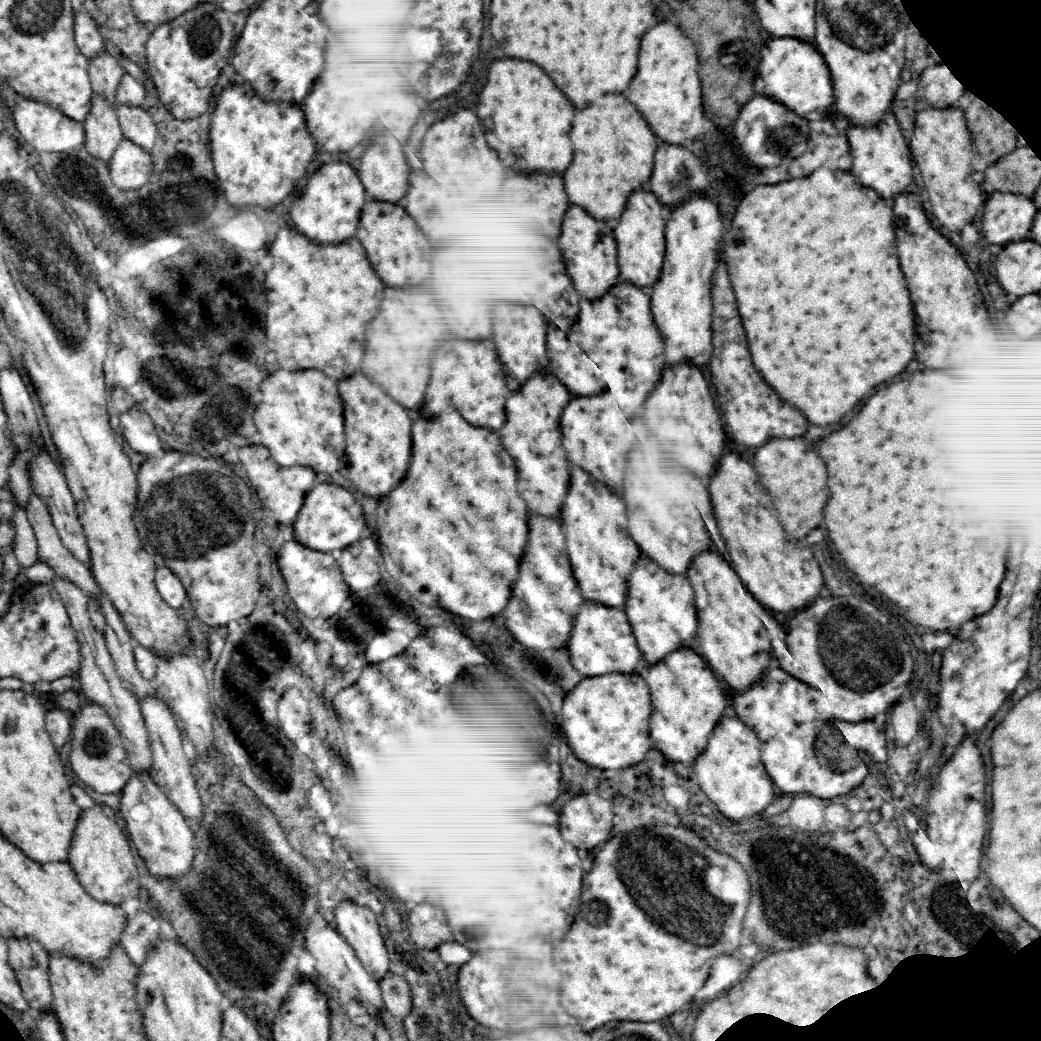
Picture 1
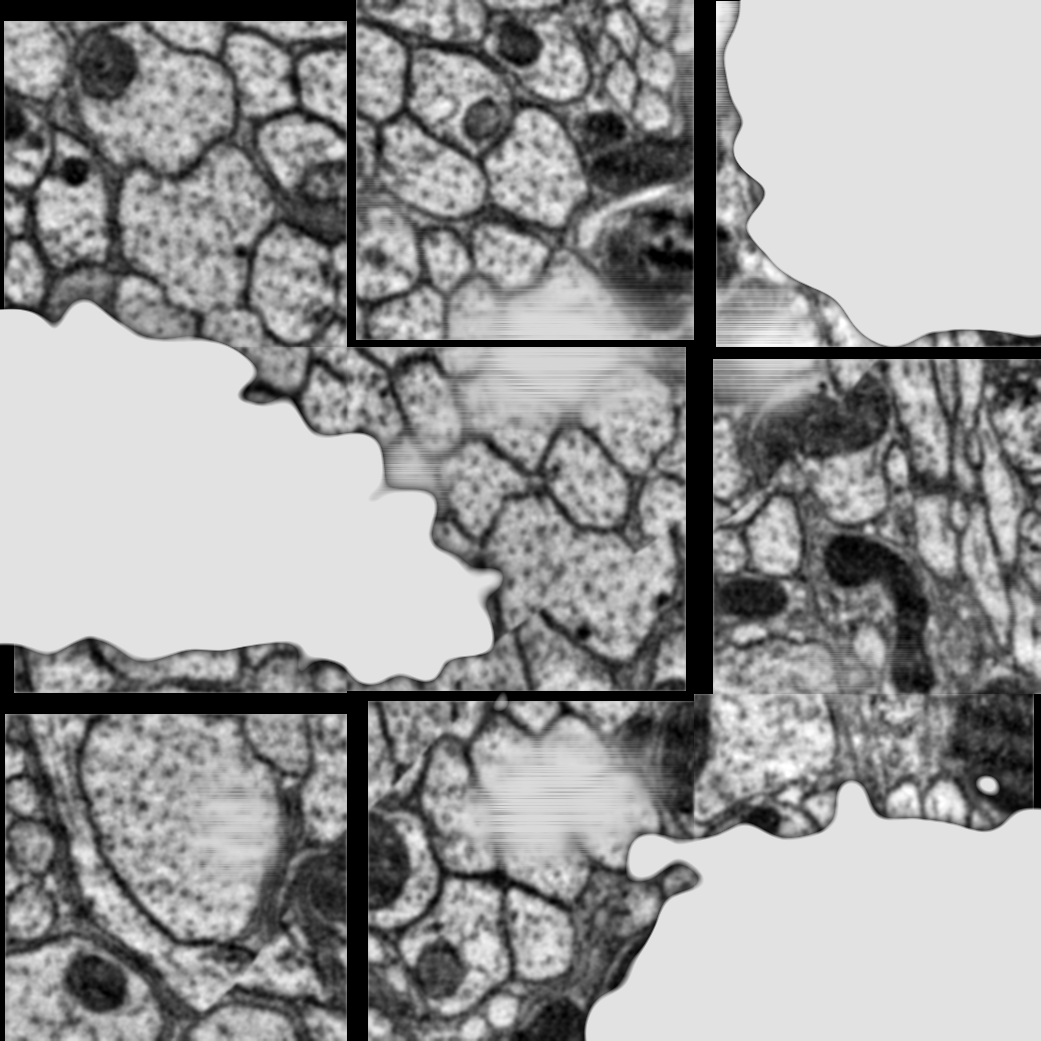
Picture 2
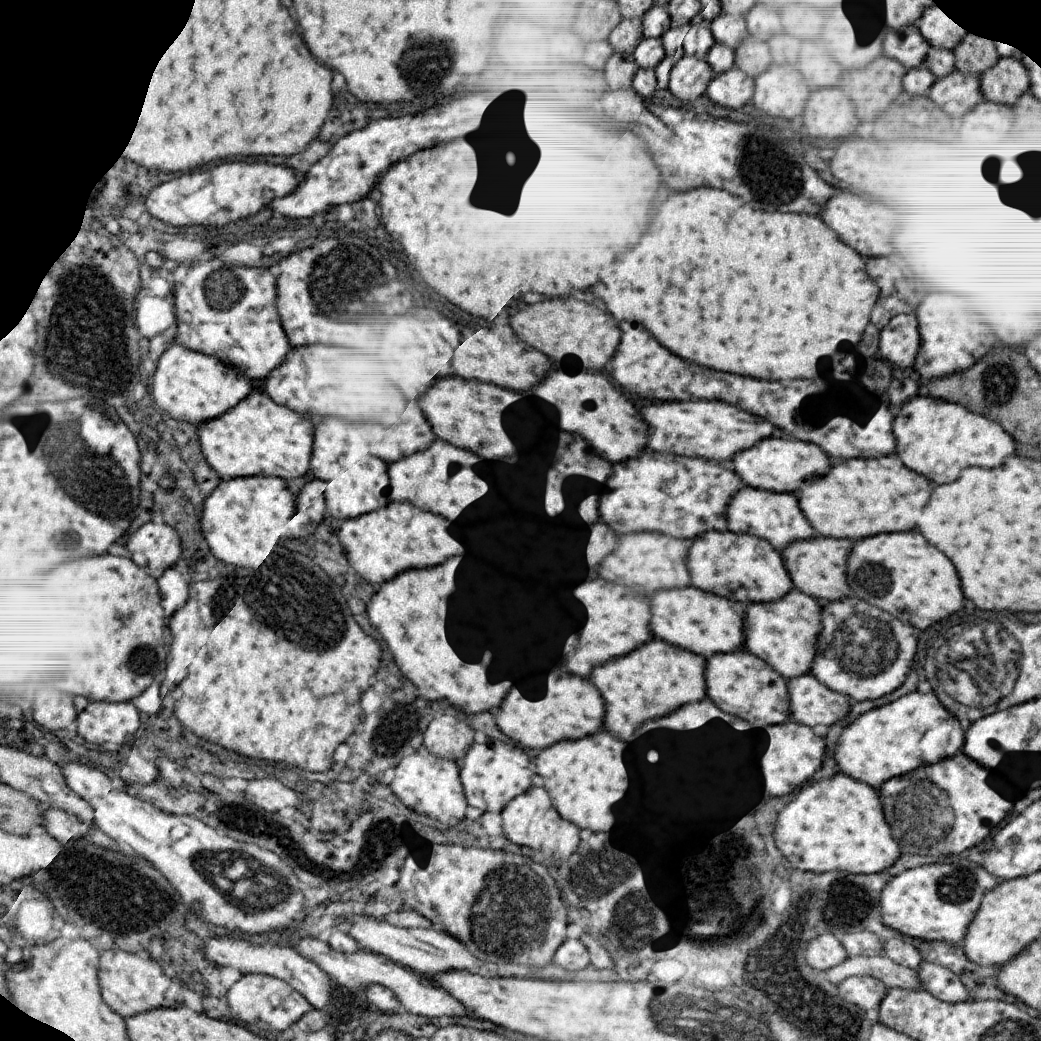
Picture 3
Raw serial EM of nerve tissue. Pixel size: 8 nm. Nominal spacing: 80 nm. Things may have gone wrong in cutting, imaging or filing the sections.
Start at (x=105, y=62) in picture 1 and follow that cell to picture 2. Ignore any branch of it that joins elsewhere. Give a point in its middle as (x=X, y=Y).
(x=621, y=24)

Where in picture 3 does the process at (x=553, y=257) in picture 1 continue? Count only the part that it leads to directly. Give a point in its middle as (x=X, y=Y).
(x=745, y=569)

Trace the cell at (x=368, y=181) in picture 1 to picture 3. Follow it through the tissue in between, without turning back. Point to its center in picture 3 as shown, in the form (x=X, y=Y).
(x=811, y=703)

